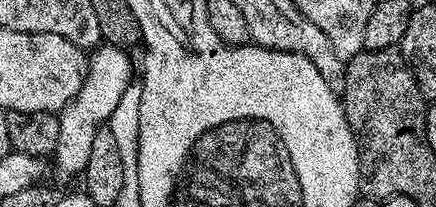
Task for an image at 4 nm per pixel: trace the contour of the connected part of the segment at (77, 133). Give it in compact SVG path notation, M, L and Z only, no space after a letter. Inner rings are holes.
M103 44L88 57L87 75L81 84L81 92L77 92L71 103L58 113L61 132L57 135L53 161L61 173L82 175L86 171L89 152L93 148L93 136L97 136L97 132L108 125L113 108L120 103L122 93L132 81L131 56L126 50Z

